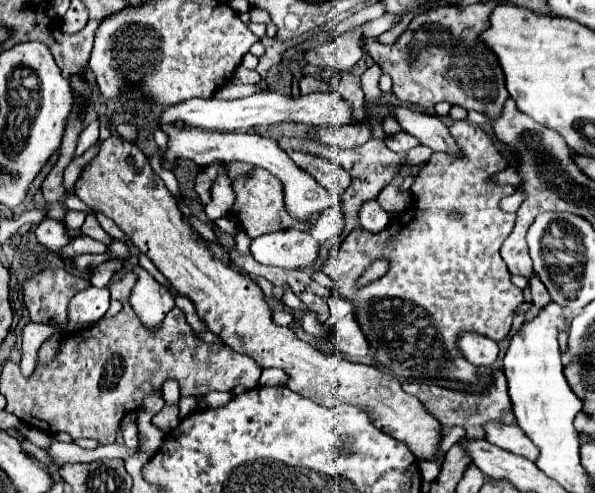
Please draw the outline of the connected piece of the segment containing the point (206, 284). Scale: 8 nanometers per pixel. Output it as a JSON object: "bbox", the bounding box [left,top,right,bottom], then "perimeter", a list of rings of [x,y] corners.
{"bbox":[75,138,445,460],"perimeter":[[[121,138],[103,140],[99,154],[81,172],[81,176],[85,176],[85,180],[81,180],[81,184],[77,184],[75,194],[89,208],[99,210],[105,216],[109,216],[111,220],[115,220],[115,224],[133,240],[133,244],[141,252],[145,252],[151,258],[151,262],[169,278],[169,282],[175,286],[175,290],[179,294],[187,296],[195,304],[197,316],[203,320],[203,324],[207,326],[209,332],[217,334],[223,340],[225,346],[229,346],[231,350],[235,350],[239,354],[251,356],[261,368],[285,370],[289,376],[287,386],[293,392],[297,392],[305,398],[311,398],[321,406],[353,404],[353,406],[363,408],[363,411],[371,418],[371,422],[375,424],[375,428],[379,428],[381,432],[387,432],[389,436],[393,436],[397,440],[403,440],[411,448],[411,452],[415,454],[417,460],[437,460],[439,458],[439,444],[443,442],[443,436],[445,436],[439,420],[433,414],[429,414],[427,408],[415,396],[403,392],[401,384],[395,376],[379,370],[377,366],[349,362],[339,354],[325,354],[325,352],[317,350],[315,346],[299,340],[291,328],[277,326],[271,318],[269,306],[263,300],[261,288],[249,276],[243,276],[243,274],[231,270],[219,258],[215,258],[211,254],[211,250],[205,246],[205,242],[201,242],[199,236],[193,234],[191,226],[187,222],[183,222],[183,216],[177,208],[175,198],[165,188],[163,180],[153,172],[149,160],[145,158],[145,154],[141,152],[141,148],[135,142],[127,142]]]}

